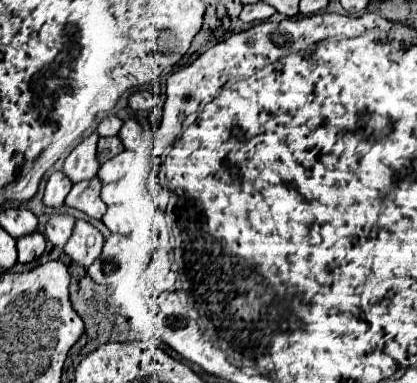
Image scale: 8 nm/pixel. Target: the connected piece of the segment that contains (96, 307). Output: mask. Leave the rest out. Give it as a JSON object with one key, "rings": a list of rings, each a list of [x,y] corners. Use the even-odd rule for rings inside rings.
{"rings":[[[72,260],[68,262],[68,272],[70,272],[70,300],[72,300],[72,306],[78,310],[80,318],[84,320],[84,334],[68,352],[68,362],[72,362],[72,366],[76,366],[82,360],[82,356],[92,352],[98,344],[106,344],[106,342],[112,342],[112,340],[114,342],[128,340],[130,324],[128,324],[128,316],[124,316],[124,312],[118,312],[114,308],[112,288],[96,284],[86,274],[86,270],[80,264],[72,262]]]}

